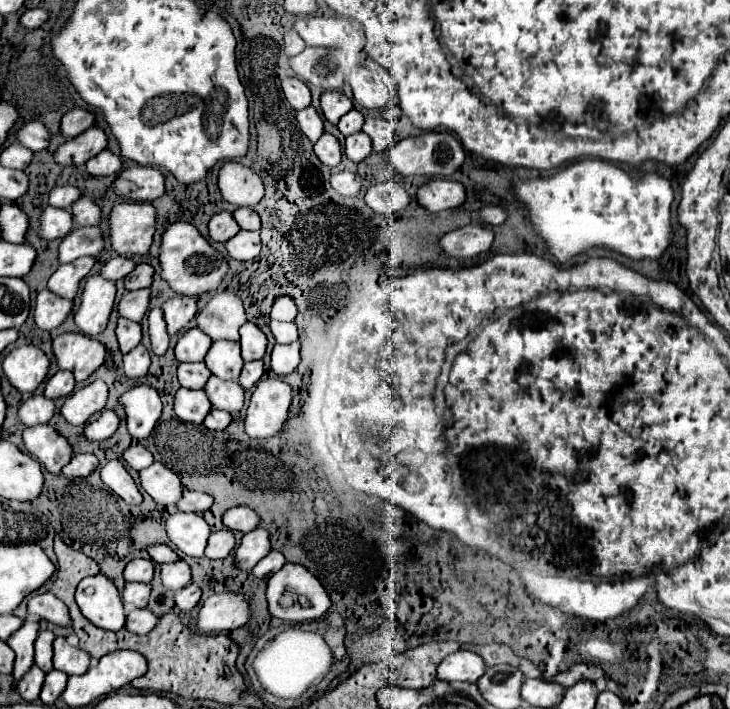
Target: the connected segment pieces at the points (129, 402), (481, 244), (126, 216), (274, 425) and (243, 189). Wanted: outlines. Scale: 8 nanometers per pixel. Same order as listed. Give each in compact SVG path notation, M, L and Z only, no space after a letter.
M140 384L126 390L118 404L124 408L126 414L126 426L132 438L148 438L154 430L156 420L160 418L162 402L154 386Z
M468 224L444 234L438 242L440 250L452 258L474 258L492 246L494 234L488 226Z
M120 202L108 216L110 246L120 256L146 254L154 240L156 210L152 204Z
M266 378L254 386L250 406L244 418L244 430L250 438L270 438L278 434L288 420L292 388L284 380Z
M226 162L218 176L222 198L234 206L256 206L264 196L262 180L250 168L238 162Z

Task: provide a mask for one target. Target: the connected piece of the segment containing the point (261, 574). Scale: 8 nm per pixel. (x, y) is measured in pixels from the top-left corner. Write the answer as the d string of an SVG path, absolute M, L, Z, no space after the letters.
M272 550L268 556L264 556L264 558L252 568L252 574L254 574L258 580L270 578L270 576L272 576L274 572L278 572L284 564L286 564L286 558L284 558L280 552Z

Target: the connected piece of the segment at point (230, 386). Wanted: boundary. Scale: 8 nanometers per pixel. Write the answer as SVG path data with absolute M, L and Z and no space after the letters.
M210 376L204 386L204 392L208 400L212 402L212 406L218 410L238 414L244 406L244 390L238 382L220 380L216 376Z

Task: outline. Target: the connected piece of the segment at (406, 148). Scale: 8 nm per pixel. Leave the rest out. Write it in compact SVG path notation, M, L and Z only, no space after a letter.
M422 132L420 136L414 138L404 138L400 142L396 142L390 150L390 160L392 166L402 174L402 176L440 176L440 178L448 178L452 176L462 164L464 164L464 148L462 144L456 140L456 136L452 132Z

